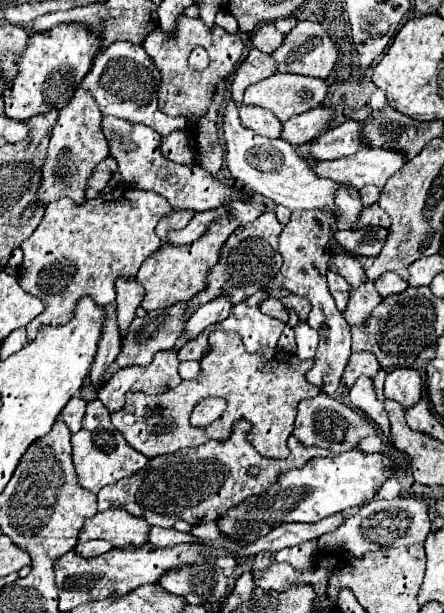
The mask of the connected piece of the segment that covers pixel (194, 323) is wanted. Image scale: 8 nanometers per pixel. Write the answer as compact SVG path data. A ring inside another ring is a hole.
M225 295L213 299L213 301L205 303L205 305L201 305L201 307L189 317L189 321L187 321L187 327L185 327L185 329L187 329L187 333L189 333L189 339L197 337L197 335L199 335L203 329L207 329L209 325L215 325L215 323L223 321L223 319L229 315L231 307L233 307L233 303L231 303L229 297L225 297Z

